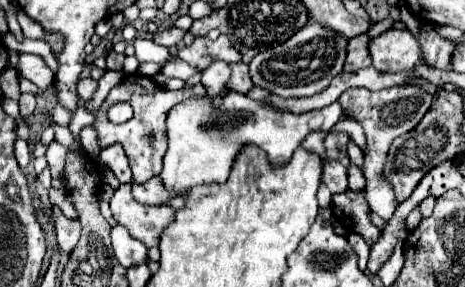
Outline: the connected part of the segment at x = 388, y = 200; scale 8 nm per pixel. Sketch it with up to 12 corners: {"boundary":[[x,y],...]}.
{"boundary":[[416,86],[348,88],[346,118],[366,132],[370,210],[390,220],[392,186],[382,178],[394,138],[414,130],[432,94]]}

